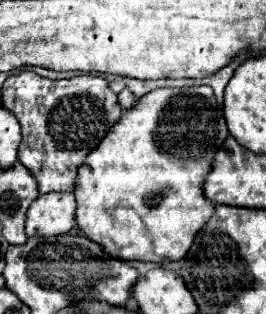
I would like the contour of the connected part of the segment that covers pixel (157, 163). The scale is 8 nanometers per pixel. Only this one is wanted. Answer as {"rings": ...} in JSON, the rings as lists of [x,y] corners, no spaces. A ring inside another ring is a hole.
{"rings":[[[192,86],[192,88],[160,88],[160,90],[152,90],[146,96],[142,96],[138,100],[138,104],[130,110],[124,112],[124,118],[120,118],[120,124],[112,126],[110,134],[104,136],[104,142],[100,142],[100,146],[96,150],[92,150],[92,154],[88,154],[88,158],[84,160],[84,166],[80,166],[80,178],[76,178],[76,190],[74,196],[78,200],[78,208],[76,208],[76,222],[78,228],[92,238],[96,244],[100,244],[110,256],[114,258],[122,258],[122,260],[140,260],[140,262],[156,262],[156,264],[164,264],[164,262],[176,262],[182,260],[186,256],[186,252],[190,250],[196,234],[202,230],[202,226],[212,218],[216,204],[212,204],[212,200],[208,200],[208,196],[204,194],[204,180],[208,176],[208,172],[212,170],[212,162],[216,152],[220,150],[220,146],[224,144],[224,140],[230,136],[226,120],[224,120],[224,110],[222,106],[216,102],[214,92],[210,86]]]}

